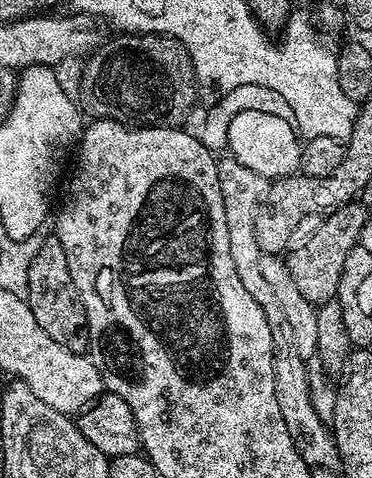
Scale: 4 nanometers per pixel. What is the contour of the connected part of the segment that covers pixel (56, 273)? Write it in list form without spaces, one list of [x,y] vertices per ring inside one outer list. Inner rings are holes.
[[[55,237],[49,240],[29,259],[29,268],[25,271],[25,287],[29,290],[27,302],[31,313],[39,321],[43,333],[68,351],[88,352],[91,336],[85,319],[85,306],[81,300],[79,289],[71,279],[71,269],[67,269],[67,253],[63,253],[63,245]]]

